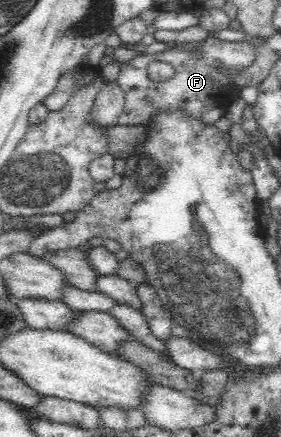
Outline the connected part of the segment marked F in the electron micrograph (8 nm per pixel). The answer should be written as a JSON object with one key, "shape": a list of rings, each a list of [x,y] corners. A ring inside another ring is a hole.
{"shape":[[[212,36],[198,42],[199,52],[191,53],[188,49],[174,46],[156,54],[143,53],[128,62],[121,63],[120,74],[116,82],[124,90],[124,112],[118,117],[120,125],[144,125],[150,116],[154,116],[156,108],[170,108],[180,105],[190,116],[201,118],[203,111],[216,102],[227,107],[235,98],[236,90],[230,83],[228,75],[221,69],[237,68],[242,70],[254,62],[254,47],[246,41],[227,42]],[[152,61],[168,62],[174,68],[173,75],[160,82],[148,77],[148,64]]]}

